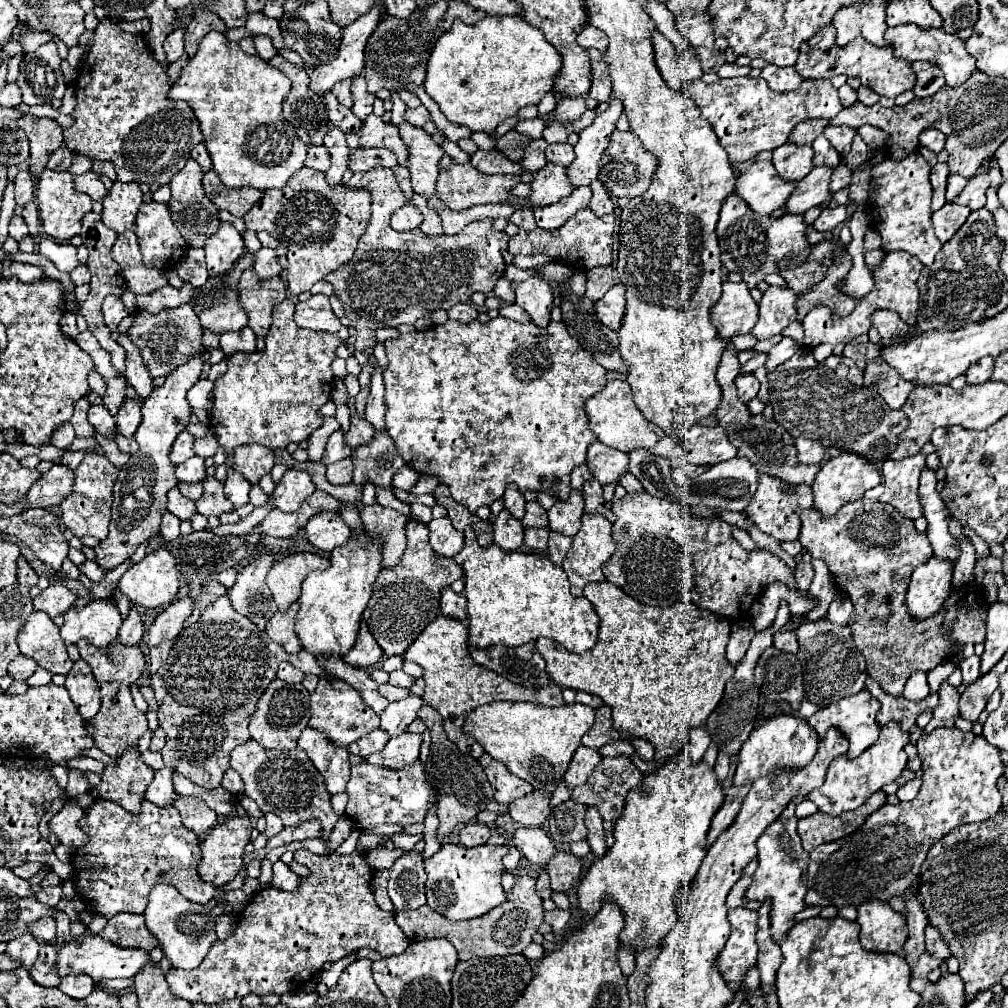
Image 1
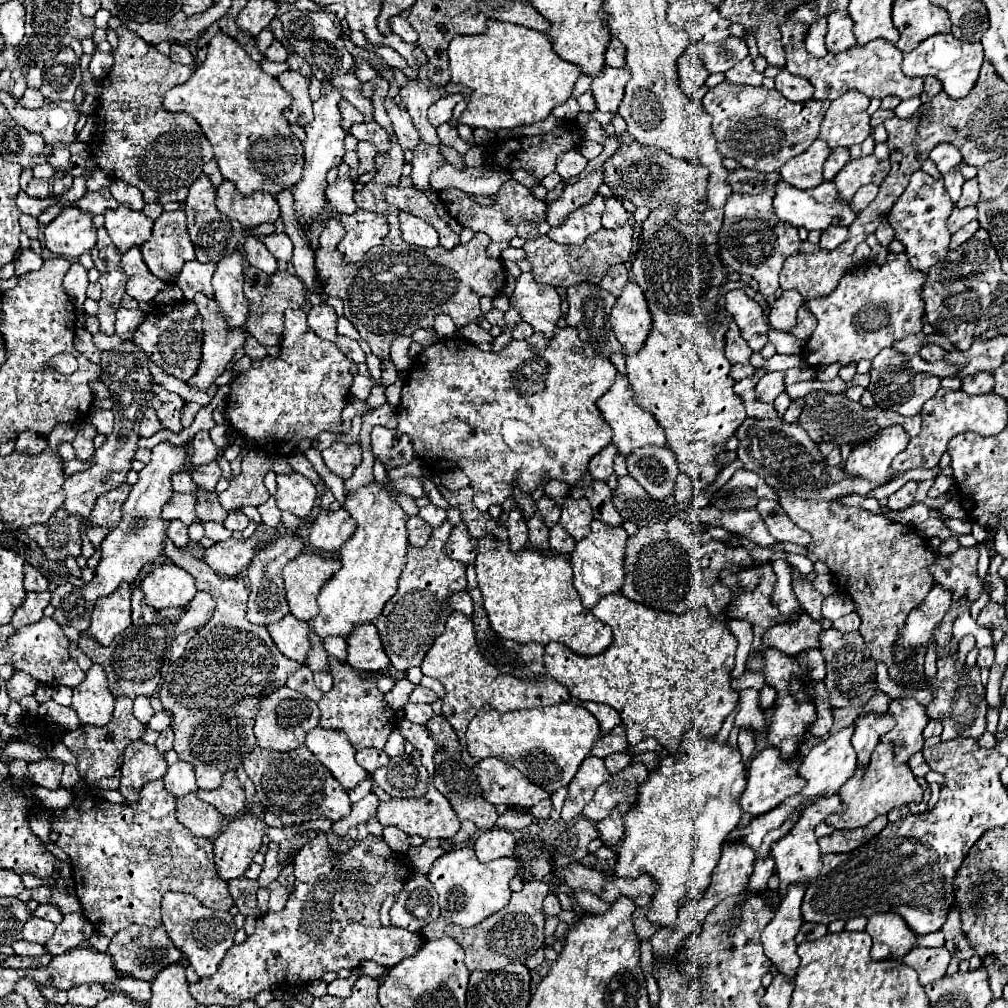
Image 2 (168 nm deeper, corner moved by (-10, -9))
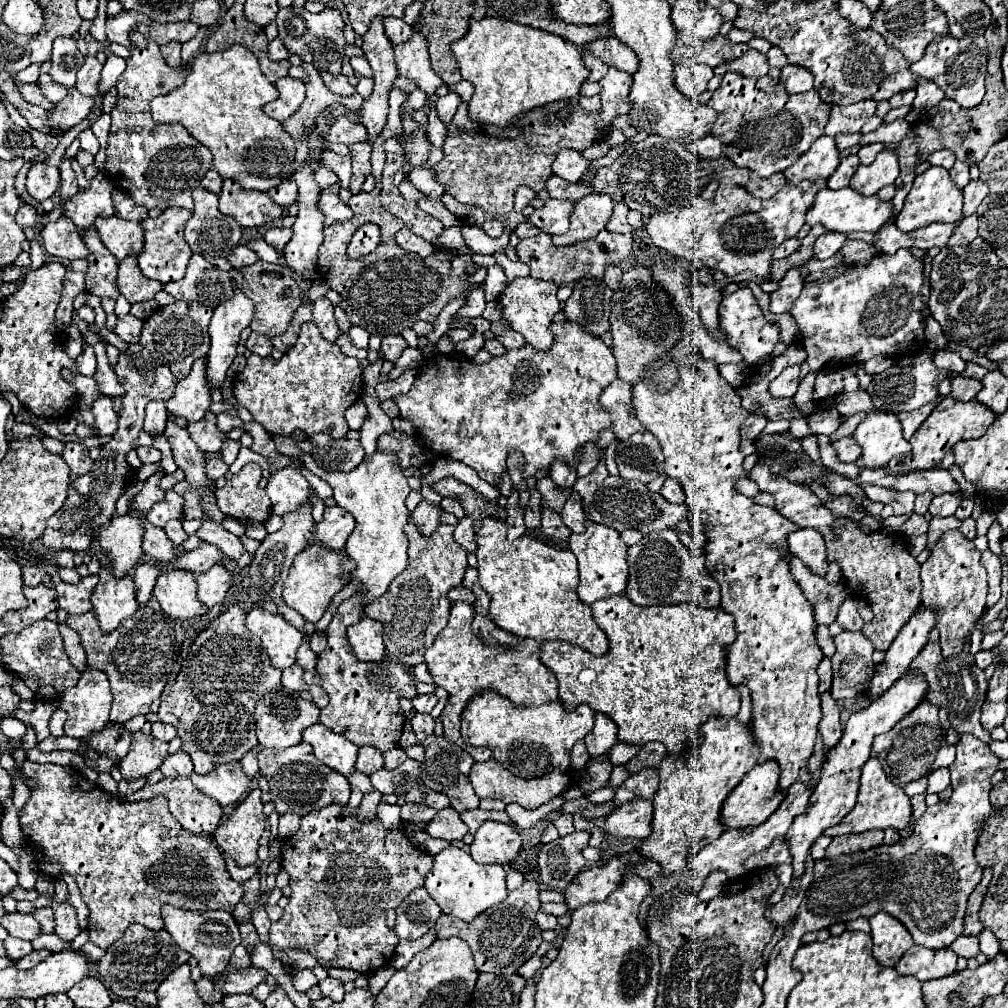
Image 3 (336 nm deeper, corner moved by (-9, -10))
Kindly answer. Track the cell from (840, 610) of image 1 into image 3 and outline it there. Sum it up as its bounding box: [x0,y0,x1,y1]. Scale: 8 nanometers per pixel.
[837,596,865,630]

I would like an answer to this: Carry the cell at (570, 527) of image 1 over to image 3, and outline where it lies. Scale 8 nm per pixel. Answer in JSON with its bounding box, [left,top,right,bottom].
[561,492,585,532]

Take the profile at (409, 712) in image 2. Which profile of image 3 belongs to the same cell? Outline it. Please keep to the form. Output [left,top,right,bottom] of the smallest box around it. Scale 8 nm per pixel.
[411,714,435,744]

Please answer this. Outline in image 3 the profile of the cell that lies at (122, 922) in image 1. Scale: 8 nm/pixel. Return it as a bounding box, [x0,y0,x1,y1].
[95,924,189,1000]

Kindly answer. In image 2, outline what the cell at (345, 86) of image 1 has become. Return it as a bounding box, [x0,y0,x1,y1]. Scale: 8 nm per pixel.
[340,99,364,131]

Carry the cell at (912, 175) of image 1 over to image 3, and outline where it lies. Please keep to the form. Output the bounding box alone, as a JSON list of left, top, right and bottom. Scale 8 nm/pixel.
[895,166,963,230]

